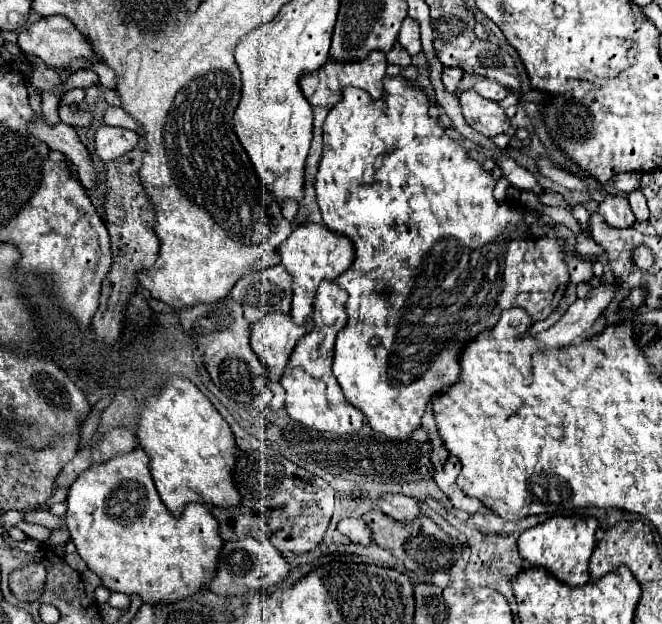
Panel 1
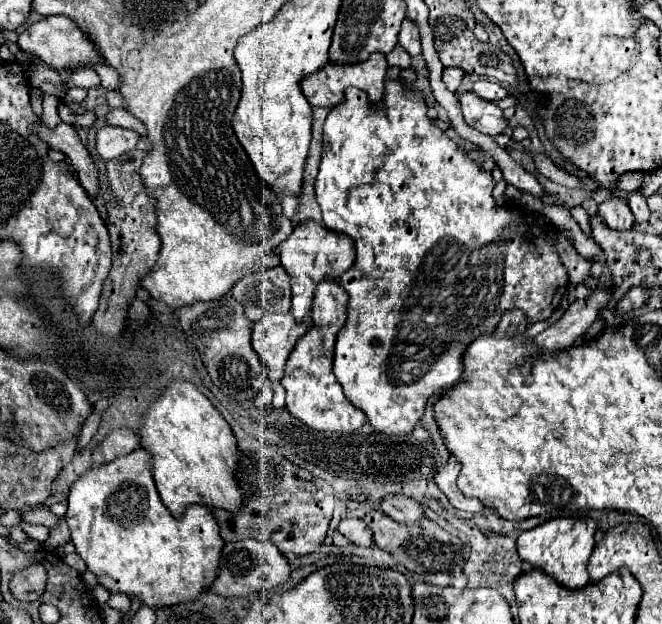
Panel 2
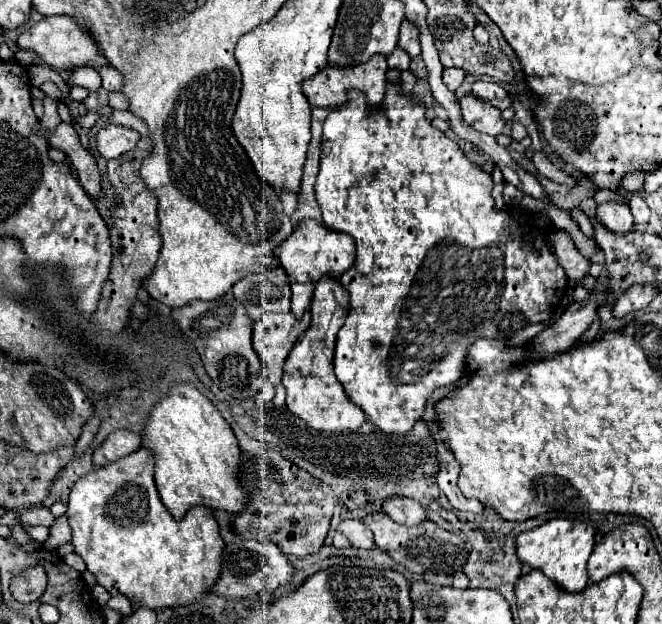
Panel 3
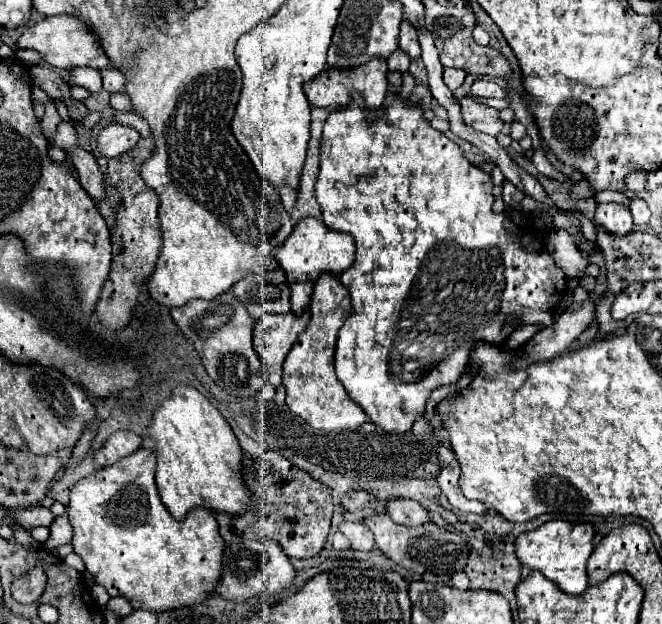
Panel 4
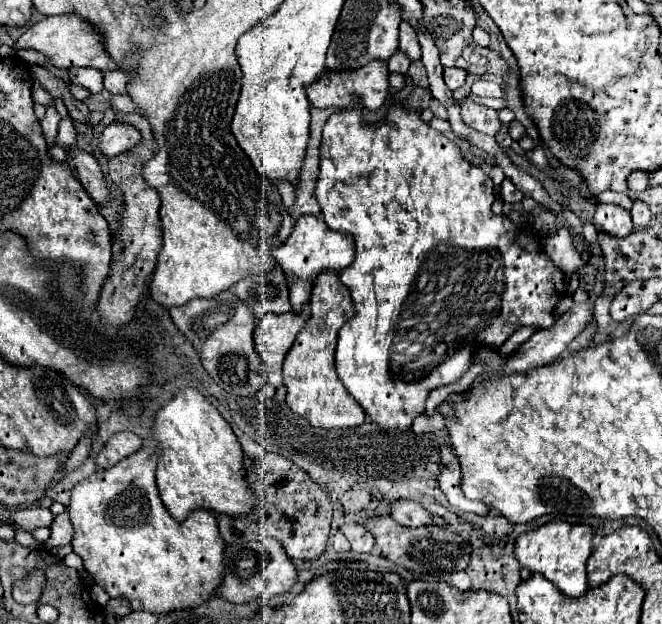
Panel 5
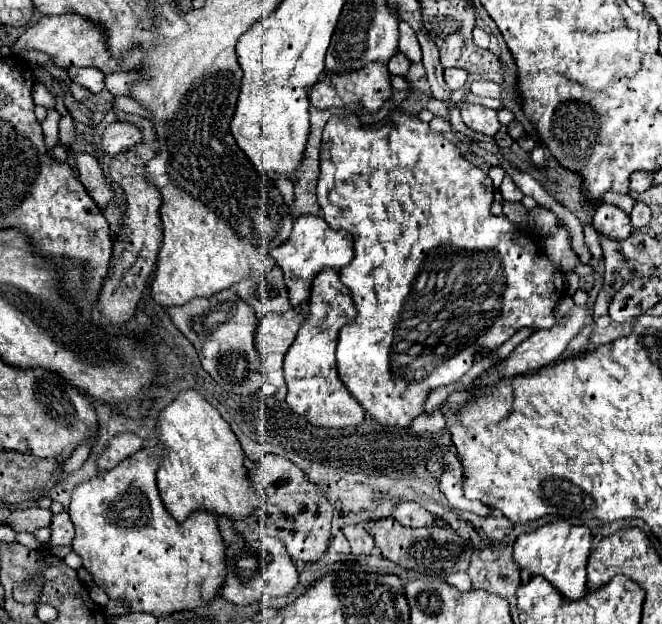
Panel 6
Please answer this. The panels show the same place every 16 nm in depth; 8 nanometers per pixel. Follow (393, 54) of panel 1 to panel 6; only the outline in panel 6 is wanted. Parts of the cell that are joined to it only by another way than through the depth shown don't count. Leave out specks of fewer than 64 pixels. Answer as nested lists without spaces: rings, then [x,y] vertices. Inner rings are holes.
[[[396,52],[396,54],[390,58],[390,62],[388,62],[388,70],[390,70],[392,74],[406,76],[408,68],[410,68],[410,60],[408,60],[402,52]]]

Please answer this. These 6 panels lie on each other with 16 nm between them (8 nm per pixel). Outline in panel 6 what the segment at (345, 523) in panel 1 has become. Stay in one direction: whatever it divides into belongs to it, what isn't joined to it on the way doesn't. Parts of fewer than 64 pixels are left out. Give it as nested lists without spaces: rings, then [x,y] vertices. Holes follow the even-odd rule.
[[[348,524],[342,528],[342,534],[348,538],[354,554],[370,554],[374,550],[374,540],[362,526]]]

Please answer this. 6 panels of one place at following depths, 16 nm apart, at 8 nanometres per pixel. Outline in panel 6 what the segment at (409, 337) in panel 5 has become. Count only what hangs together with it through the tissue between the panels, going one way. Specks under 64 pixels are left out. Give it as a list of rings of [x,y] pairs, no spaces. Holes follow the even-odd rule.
[[[396,106],[390,110],[388,116],[392,116],[392,120],[374,130],[368,130],[362,126],[358,112],[332,116],[326,122],[324,134],[322,134],[322,146],[320,146],[320,178],[316,186],[316,196],[318,196],[318,204],[322,206],[326,224],[334,230],[346,230],[354,238],[354,260],[352,264],[348,264],[348,268],[344,268],[344,272],[340,272],[340,280],[344,282],[344,286],[348,286],[358,314],[352,322],[348,322],[340,330],[338,350],[336,350],[338,376],[348,388],[348,392],[358,400],[358,404],[372,416],[372,420],[376,420],[380,426],[407,428],[416,416],[424,412],[424,402],[430,390],[444,384],[458,382],[478,360],[480,348],[496,350],[522,326],[528,326],[534,330],[552,328],[556,324],[556,318],[552,312],[558,300],[566,294],[566,284],[564,284],[562,270],[554,268],[550,258],[542,254],[542,246],[540,242],[536,242],[538,240],[536,234],[522,232],[506,216],[494,216],[490,212],[492,180],[486,172],[470,164],[460,154],[454,142],[444,138],[444,134],[432,130],[426,122],[418,118],[418,114],[406,114]]]

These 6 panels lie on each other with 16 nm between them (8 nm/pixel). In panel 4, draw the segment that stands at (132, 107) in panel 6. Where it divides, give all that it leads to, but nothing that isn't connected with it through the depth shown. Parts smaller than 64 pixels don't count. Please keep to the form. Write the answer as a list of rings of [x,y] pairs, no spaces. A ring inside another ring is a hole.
[[[110,94],[110,106],[114,110],[124,110],[124,112],[132,110],[132,104],[128,104],[128,98],[124,94]]]

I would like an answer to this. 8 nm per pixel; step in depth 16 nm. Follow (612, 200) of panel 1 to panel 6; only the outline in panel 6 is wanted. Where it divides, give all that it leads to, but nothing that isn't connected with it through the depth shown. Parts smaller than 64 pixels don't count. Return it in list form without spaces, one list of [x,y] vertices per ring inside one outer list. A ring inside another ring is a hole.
[[[598,204],[592,224],[594,224],[596,232],[600,232],[604,236],[612,236],[616,240],[622,240],[624,236],[632,234],[630,214],[614,204]]]

